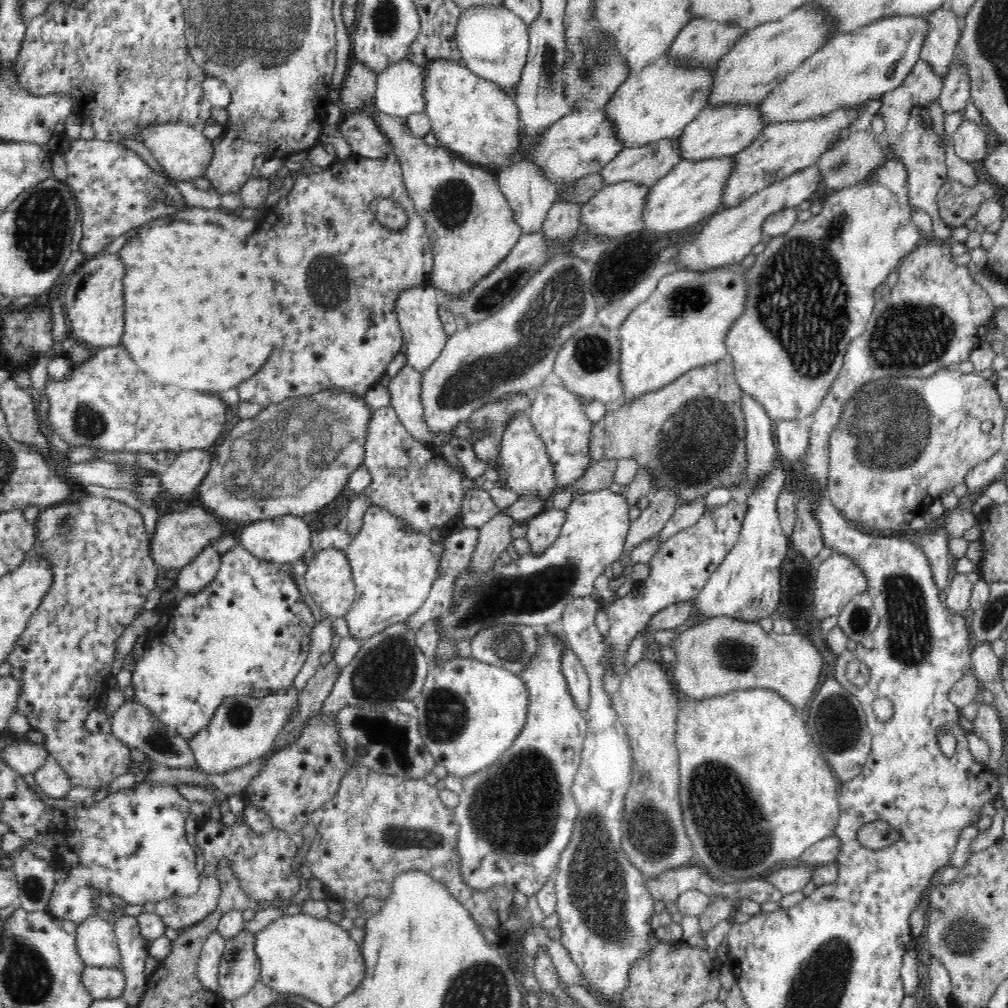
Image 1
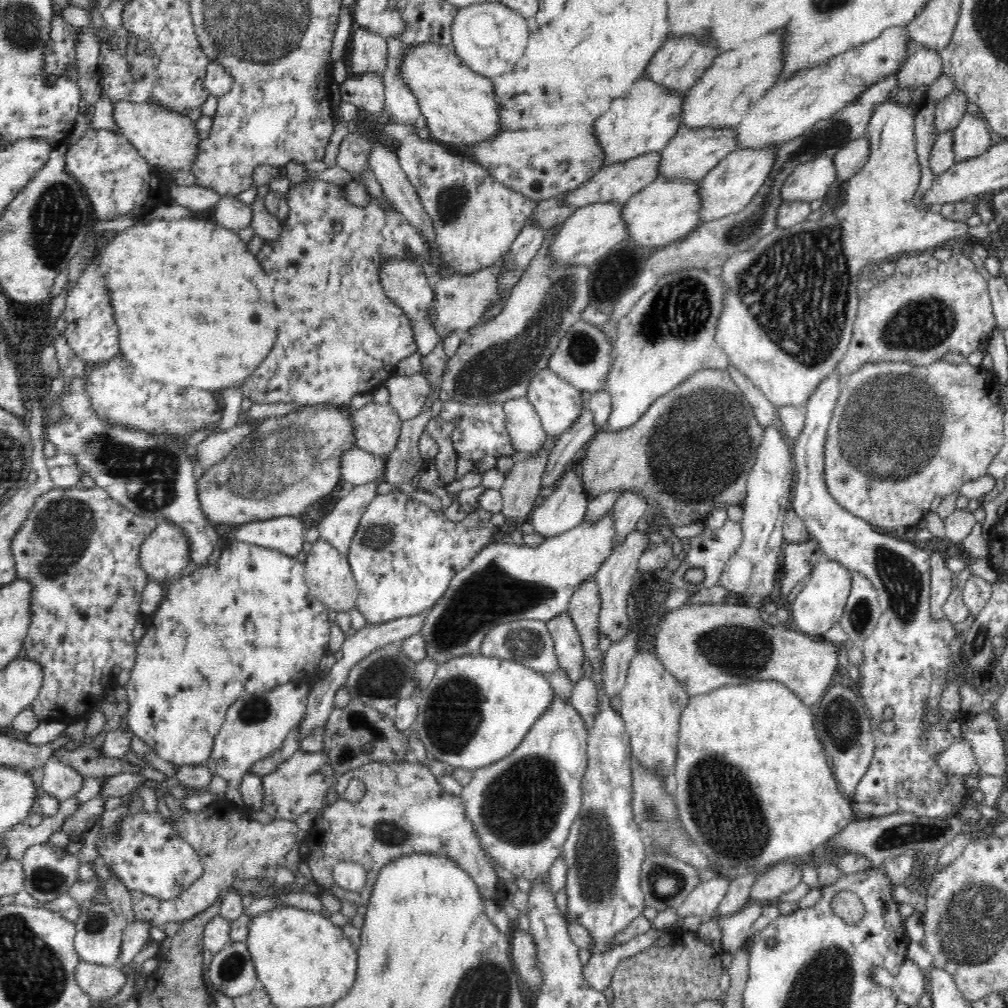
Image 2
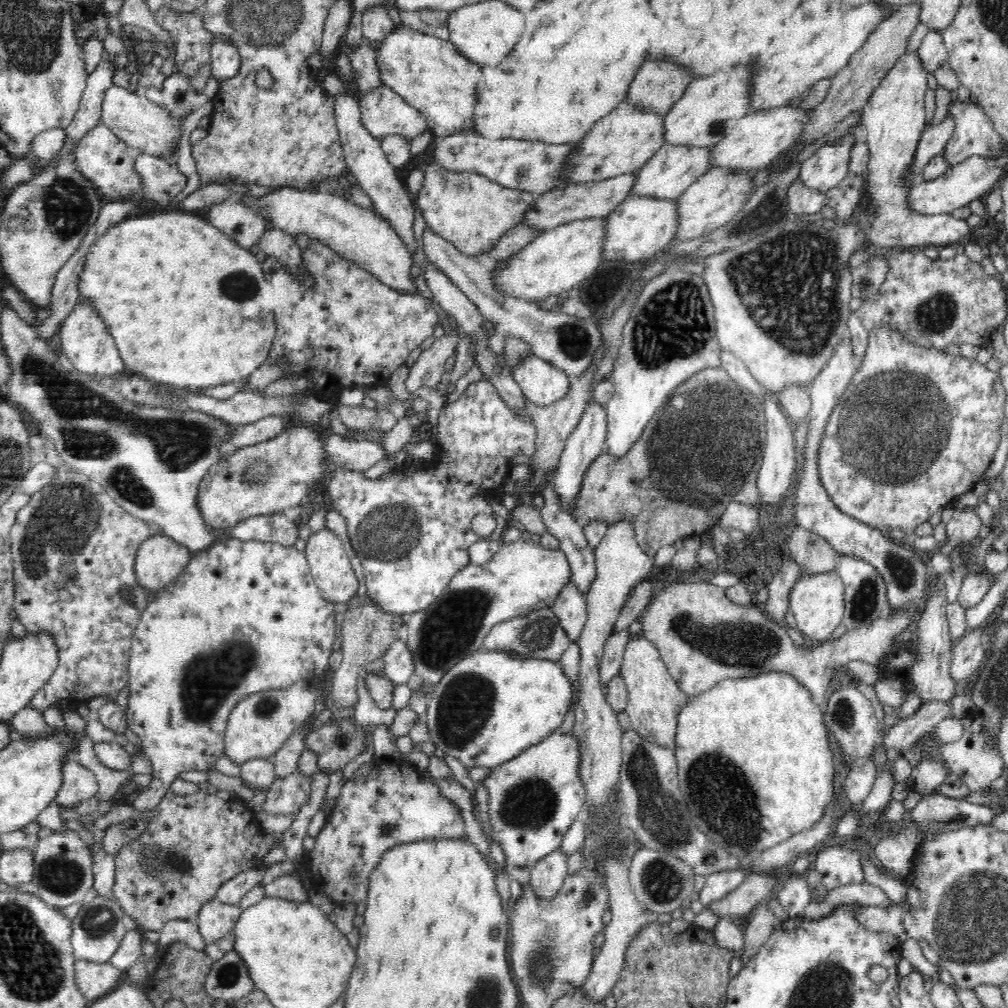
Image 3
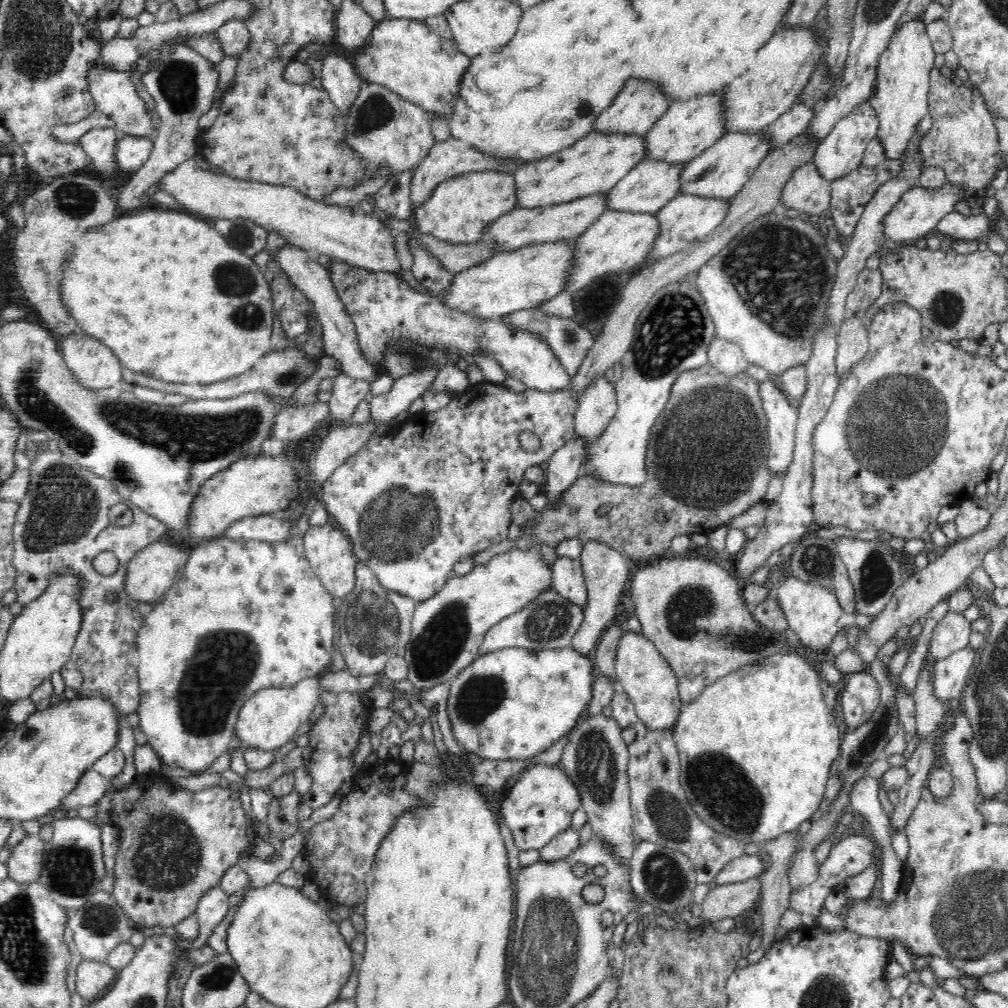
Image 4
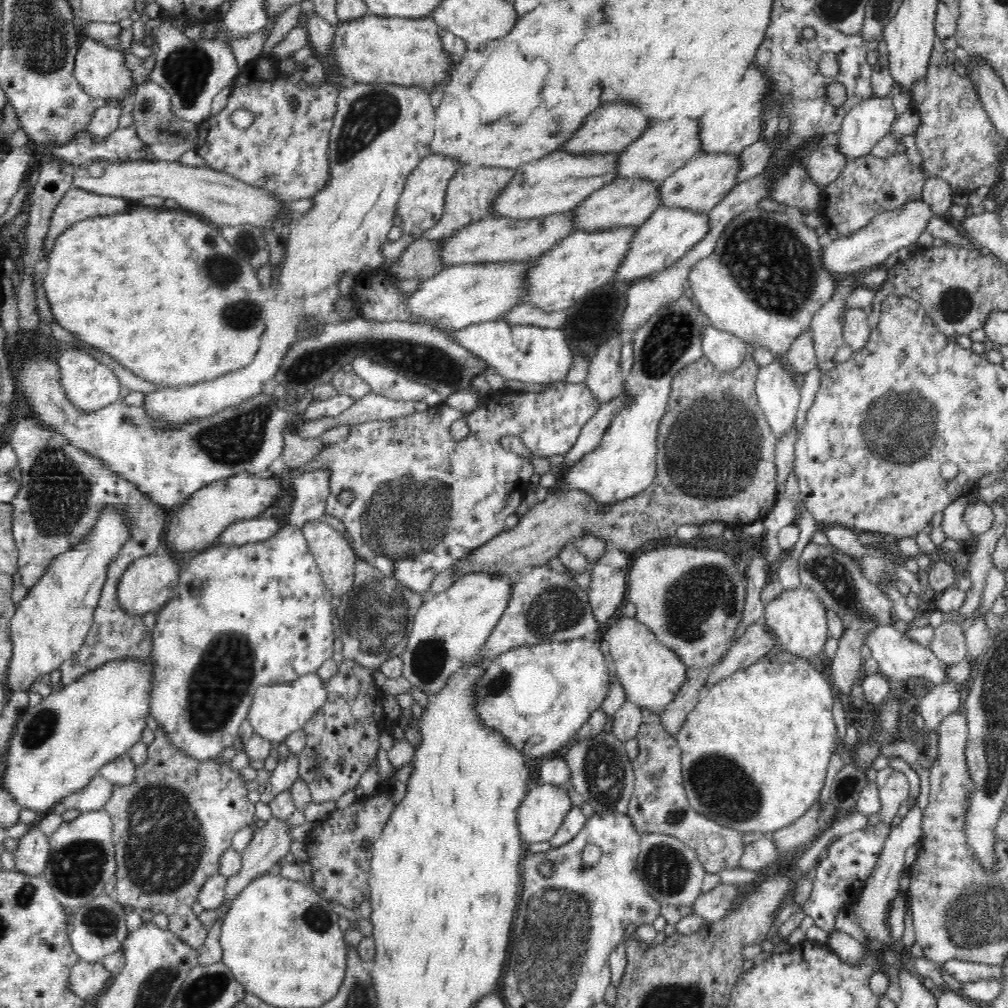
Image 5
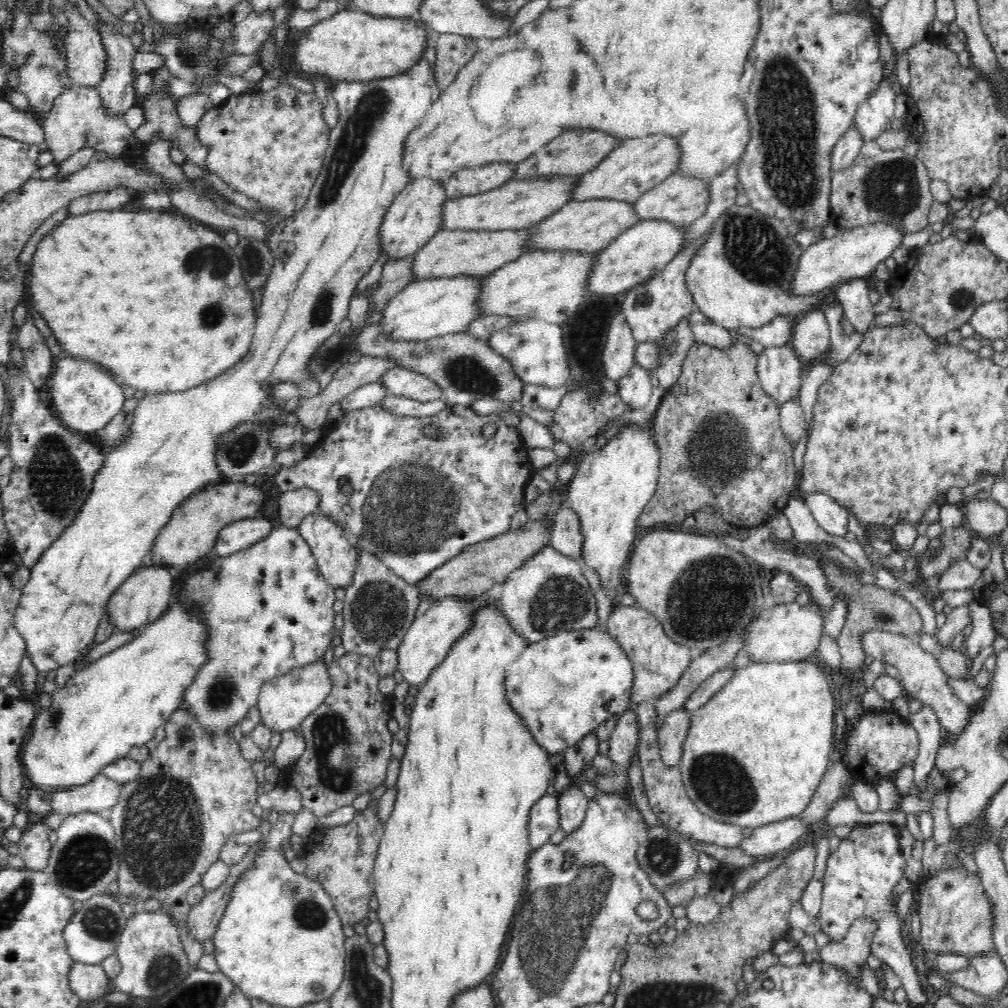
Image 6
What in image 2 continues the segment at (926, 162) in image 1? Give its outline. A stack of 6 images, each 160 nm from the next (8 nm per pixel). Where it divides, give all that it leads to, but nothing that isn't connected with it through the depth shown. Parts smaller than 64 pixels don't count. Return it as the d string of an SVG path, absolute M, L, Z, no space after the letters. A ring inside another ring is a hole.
M916 49L908 56L900 72L896 74L896 87L915 90L918 86L930 86L936 78L944 74L941 53L932 52L932 49Z

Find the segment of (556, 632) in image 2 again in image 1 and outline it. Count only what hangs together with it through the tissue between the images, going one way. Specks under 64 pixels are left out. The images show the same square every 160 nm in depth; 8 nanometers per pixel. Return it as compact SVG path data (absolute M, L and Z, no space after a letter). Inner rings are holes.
M567 645L564 649L563 674L576 707L584 713L590 702L590 679L578 655Z

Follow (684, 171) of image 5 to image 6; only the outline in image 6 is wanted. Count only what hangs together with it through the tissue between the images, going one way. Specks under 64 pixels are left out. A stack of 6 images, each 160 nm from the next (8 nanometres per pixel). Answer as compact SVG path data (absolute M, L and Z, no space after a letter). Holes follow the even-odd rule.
M676 171L638 199L634 203L634 209L640 221L652 218L670 219L676 225L686 225L688 228L693 221L698 220L706 212L708 204L710 204L708 184Z

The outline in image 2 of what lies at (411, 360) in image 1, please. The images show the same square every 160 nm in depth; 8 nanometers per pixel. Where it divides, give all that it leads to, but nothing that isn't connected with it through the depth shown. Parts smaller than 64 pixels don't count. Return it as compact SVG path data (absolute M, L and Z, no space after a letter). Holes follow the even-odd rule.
M390 260L380 269L379 277L383 285L383 291L394 304L400 307L401 312L404 312L405 318L409 322L409 328L412 328L413 342L416 344L417 352L422 356L426 356L436 348L436 344L441 339L439 338L438 331L436 331L436 326L432 327L428 323L428 317L426 317L426 314L428 314L426 310L430 306L434 307L433 300L435 295L422 269L422 267L412 265L408 261Z

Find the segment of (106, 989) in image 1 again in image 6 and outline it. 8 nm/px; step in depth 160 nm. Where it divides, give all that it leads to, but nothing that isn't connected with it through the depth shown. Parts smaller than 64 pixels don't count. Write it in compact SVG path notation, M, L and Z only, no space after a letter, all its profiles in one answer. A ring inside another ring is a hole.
M75 962L69 972L72 992L81 1000L94 1001L106 994L108 975L101 965Z

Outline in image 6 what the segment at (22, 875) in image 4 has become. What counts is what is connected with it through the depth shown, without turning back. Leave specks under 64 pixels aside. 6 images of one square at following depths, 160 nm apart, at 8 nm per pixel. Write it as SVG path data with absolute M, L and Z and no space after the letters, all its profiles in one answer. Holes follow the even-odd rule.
M44 822L24 829L18 846L18 855L25 864L24 870L42 871L47 867L52 845L48 841L48 829Z

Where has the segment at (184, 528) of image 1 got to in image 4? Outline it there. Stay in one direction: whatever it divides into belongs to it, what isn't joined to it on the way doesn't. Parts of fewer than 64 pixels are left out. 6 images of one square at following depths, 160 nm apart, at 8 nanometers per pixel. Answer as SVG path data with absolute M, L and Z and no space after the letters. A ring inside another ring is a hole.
M165 537L156 542L144 546L137 552L127 564L126 591L131 602L142 602L154 604L164 597L164 593L175 584L180 570L184 568L188 560L188 550L186 546L178 541L178 546L168 544L171 538Z

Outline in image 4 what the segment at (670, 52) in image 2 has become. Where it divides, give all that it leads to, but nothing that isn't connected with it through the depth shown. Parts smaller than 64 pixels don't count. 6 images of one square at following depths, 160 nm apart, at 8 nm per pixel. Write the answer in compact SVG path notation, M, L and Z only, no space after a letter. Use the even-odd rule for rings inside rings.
M630 78L615 96L614 102L596 118L594 132L621 132L624 135L646 136L669 106L670 102L658 88L657 82Z

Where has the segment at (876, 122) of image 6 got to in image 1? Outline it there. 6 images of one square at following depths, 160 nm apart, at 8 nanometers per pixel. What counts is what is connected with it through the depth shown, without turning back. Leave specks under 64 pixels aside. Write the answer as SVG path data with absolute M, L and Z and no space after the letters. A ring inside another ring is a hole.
M818 164L802 173L792 173L782 182L776 182L763 190L757 191L746 200L742 200L736 207L724 209L724 212L716 212L716 216L710 216L710 222L702 228L702 232L696 236L694 244L686 246L682 254L678 256L676 264L688 270L696 270L696 273L709 270L724 269L726 264L738 264L750 253L750 250L760 241L762 224L770 214L784 209L794 209L804 201L813 201L823 191L823 179L820 175Z

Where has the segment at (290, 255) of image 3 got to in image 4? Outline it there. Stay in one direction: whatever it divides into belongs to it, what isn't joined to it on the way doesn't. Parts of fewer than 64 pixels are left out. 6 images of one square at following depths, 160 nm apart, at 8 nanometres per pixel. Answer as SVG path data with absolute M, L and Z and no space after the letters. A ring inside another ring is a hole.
M288 243L281 250L276 250L274 254L276 262L280 263L283 273L295 284L302 296L306 296L312 302L312 308L316 313L316 319L321 323L323 336L323 352L333 356L341 365L342 372L354 380L365 380L374 382L381 376L377 370L373 370L372 365L360 356L360 345L358 345L358 335L354 330L354 321L348 311L342 305L340 297L336 294L336 289L329 280L329 270L316 262L315 257L309 251L304 251L291 243Z

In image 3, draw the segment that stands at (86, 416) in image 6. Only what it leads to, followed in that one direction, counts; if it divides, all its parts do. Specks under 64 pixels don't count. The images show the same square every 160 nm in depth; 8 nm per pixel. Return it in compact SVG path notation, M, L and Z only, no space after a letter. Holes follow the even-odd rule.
M79 297L64 322L59 325L56 338L57 347L70 359L79 373L96 378L118 374L121 370L126 370L119 350L112 336L108 334L104 322L88 306L86 300L88 300L86 297Z

